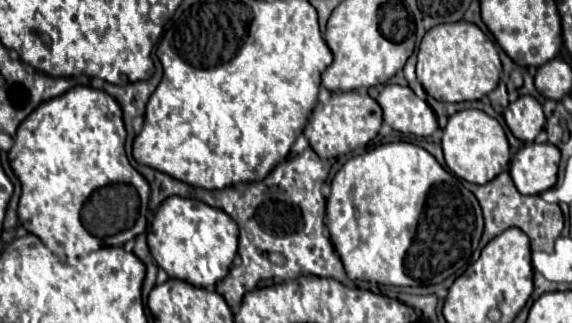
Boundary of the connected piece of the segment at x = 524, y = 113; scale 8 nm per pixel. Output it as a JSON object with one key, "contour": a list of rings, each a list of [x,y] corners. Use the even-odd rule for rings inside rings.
{"contour":[[[521,95],[505,109],[505,123],[519,141],[535,141],[545,125],[541,103],[531,95]]]}

